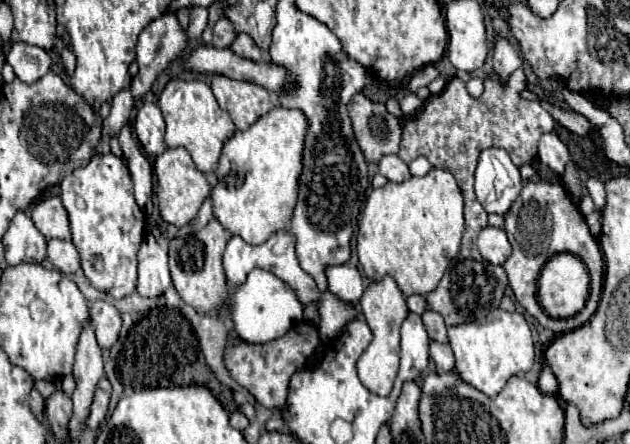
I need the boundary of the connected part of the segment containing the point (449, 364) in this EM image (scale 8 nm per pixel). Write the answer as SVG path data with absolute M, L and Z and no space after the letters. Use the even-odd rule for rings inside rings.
M430 341L430 357L434 359L436 369L440 373L446 373L446 371L454 369L454 353L450 351L450 345Z

